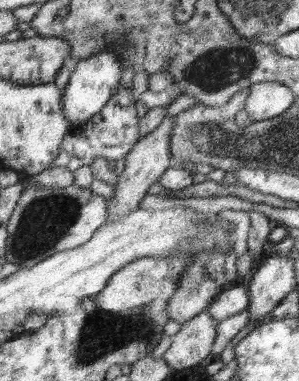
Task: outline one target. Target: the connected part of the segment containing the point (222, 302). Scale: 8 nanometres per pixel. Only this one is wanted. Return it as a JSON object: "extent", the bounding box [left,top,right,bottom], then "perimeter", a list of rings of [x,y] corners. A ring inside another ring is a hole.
{"extent":[207,284,249,324],"perimeter":[[[239,284],[239,286],[233,286],[229,290],[223,289],[207,311],[211,313],[211,317],[219,324],[221,321],[227,320],[227,318],[247,309],[248,302],[249,293],[247,292],[247,286]]]}

